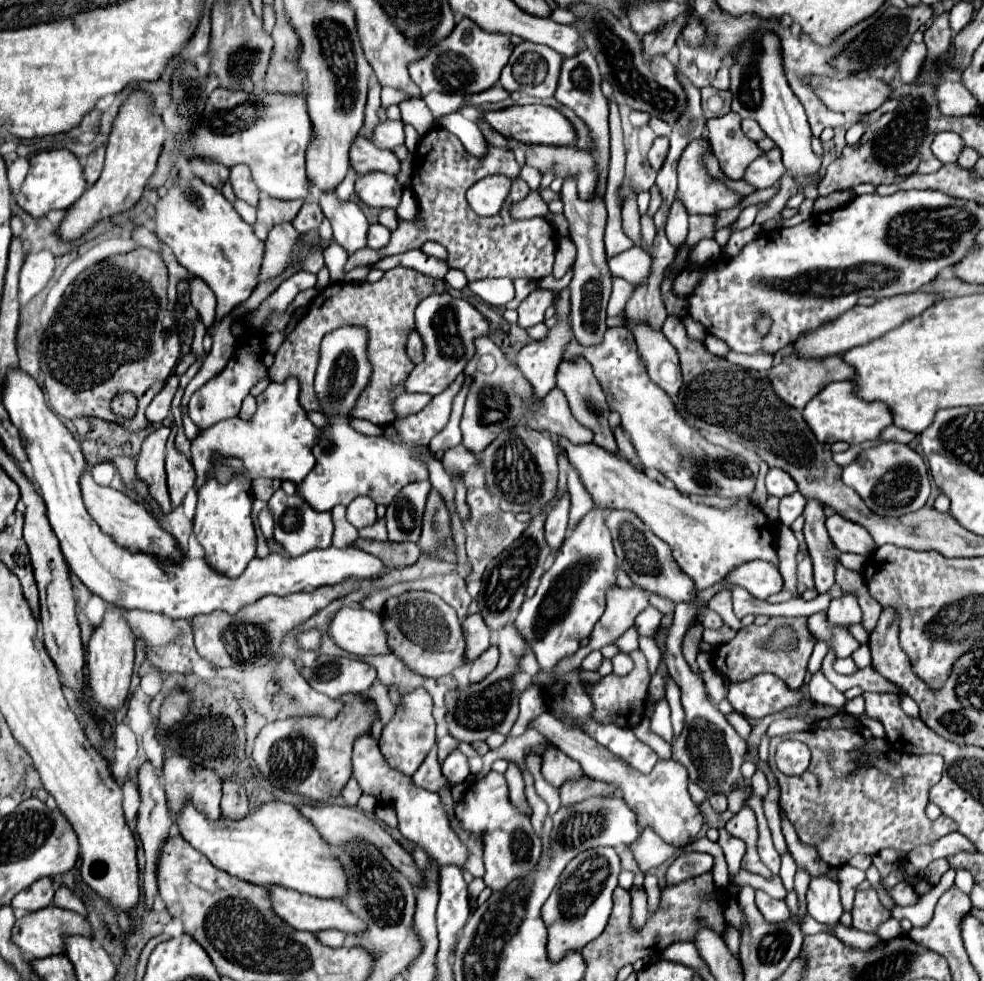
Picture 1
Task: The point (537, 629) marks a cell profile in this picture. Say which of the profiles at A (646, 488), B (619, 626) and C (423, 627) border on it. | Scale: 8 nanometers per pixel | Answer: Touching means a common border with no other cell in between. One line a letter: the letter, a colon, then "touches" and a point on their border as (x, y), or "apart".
A: touches (601, 510)
B: touches (604, 610)
C: apart

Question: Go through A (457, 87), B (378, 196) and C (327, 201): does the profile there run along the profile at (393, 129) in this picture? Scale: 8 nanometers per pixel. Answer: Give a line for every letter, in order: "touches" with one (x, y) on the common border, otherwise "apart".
A: apart
B: apart
C: apart

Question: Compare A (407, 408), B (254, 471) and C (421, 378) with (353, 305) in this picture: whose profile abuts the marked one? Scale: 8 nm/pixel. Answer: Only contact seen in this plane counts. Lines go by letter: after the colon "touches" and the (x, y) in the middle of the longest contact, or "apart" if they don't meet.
A: touches (391, 407)
B: touches (300, 389)
C: touches (420, 301)

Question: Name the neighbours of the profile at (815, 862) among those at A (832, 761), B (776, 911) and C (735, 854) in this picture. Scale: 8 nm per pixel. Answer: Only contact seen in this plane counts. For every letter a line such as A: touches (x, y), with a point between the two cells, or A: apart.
A: touches (810, 845)
B: apart
C: apart

